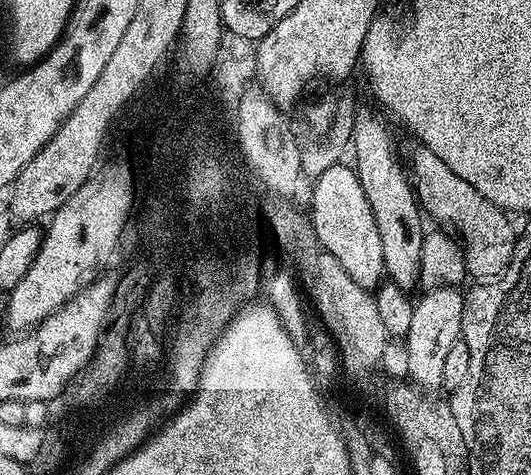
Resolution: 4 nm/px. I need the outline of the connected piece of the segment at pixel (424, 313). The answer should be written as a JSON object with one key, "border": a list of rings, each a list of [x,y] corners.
{"border":[[[437,286],[421,293],[414,308],[410,332],[406,339],[406,352],[410,359],[408,378],[425,392],[436,392],[442,387],[442,372],[445,371],[446,355],[461,337],[464,294],[451,286]]]}

